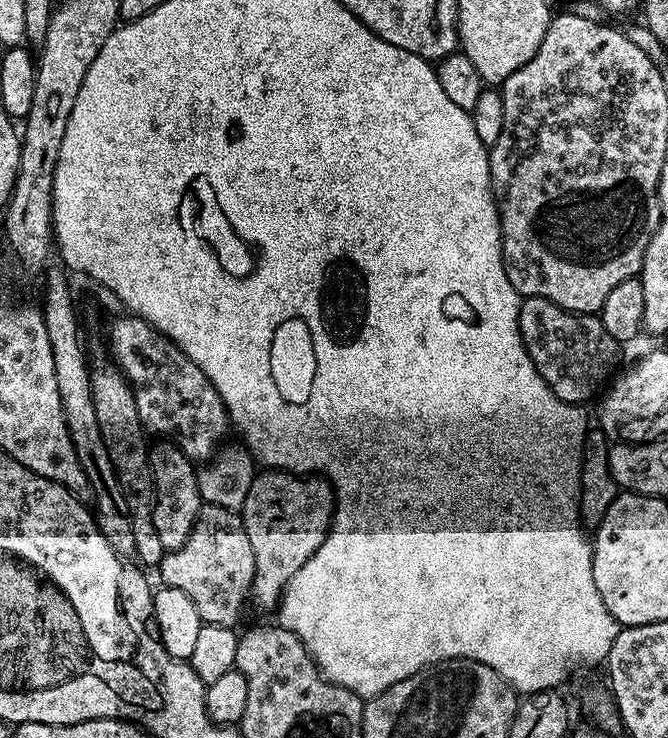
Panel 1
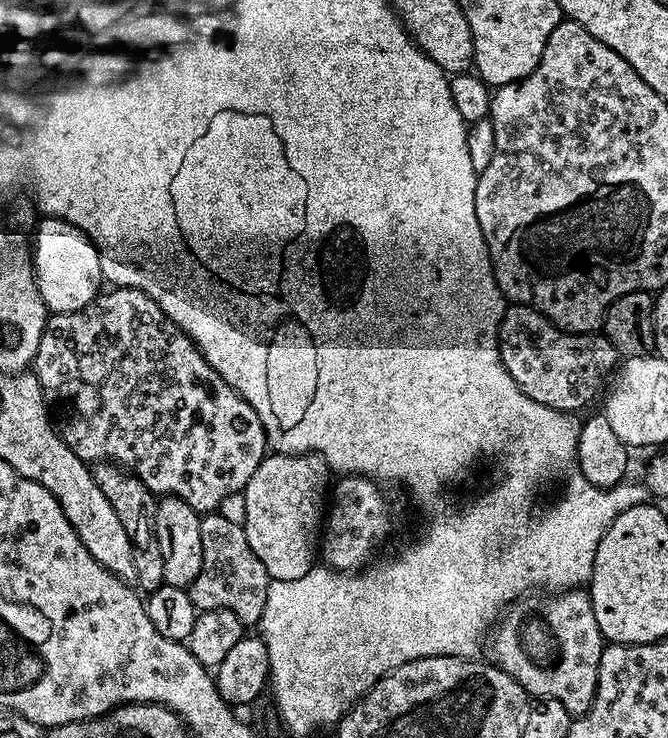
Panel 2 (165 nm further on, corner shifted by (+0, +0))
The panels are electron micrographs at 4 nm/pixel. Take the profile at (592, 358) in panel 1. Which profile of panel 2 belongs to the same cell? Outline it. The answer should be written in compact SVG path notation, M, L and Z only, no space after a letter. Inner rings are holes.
M529 304L505 307L500 323L500 357L510 378L534 402L569 414L579 413L579 408L599 394L604 379L613 375L618 364L617 350L607 336L566 332Z

